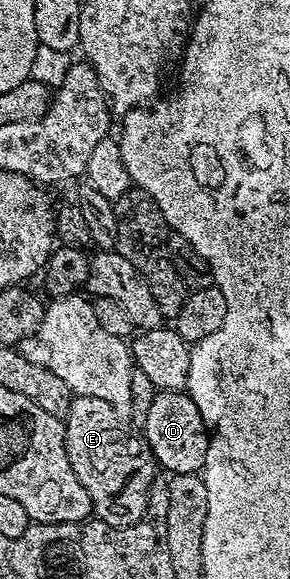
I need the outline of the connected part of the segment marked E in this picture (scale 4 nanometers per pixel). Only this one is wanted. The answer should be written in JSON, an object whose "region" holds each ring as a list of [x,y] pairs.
{"region":[[[83,394],[71,397],[70,407],[64,419],[66,428],[66,451],[68,464],[72,464],[72,472],[76,472],[76,480],[84,484],[88,496],[92,500],[92,514],[95,519],[109,526],[131,526],[147,517],[150,505],[150,489],[156,477],[154,453],[151,452],[145,437],[129,434],[122,427],[123,419],[104,400],[96,400],[96,396]]]}

